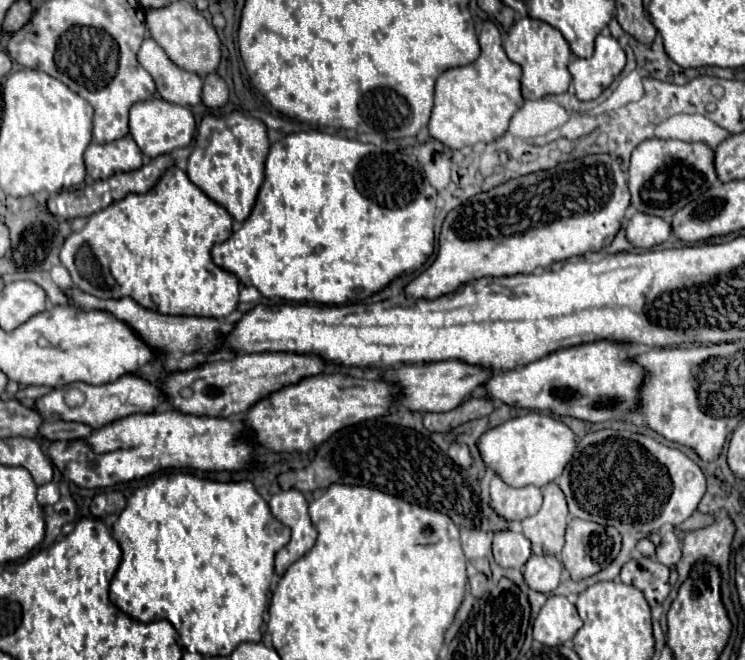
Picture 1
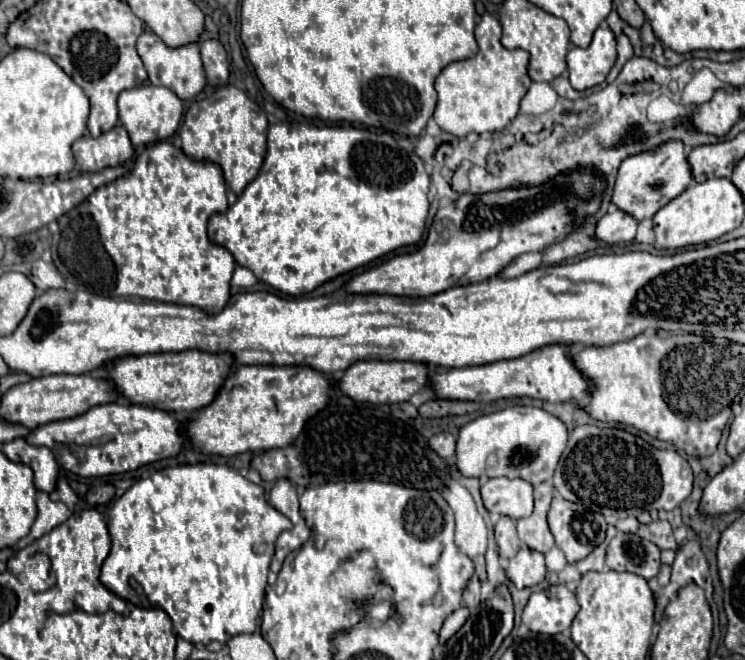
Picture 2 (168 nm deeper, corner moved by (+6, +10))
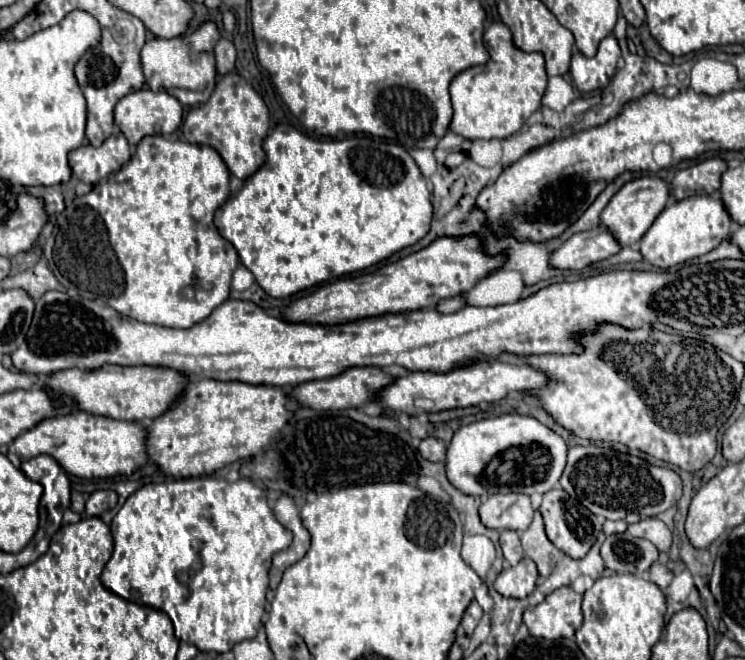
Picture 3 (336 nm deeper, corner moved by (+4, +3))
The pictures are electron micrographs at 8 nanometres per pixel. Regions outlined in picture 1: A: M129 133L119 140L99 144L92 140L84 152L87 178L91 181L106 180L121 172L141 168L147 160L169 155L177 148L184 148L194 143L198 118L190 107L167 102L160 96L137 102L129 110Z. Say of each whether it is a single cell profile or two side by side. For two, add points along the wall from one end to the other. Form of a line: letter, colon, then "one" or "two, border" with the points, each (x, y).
A: two, border (130, 135), (138, 147), (146, 158)

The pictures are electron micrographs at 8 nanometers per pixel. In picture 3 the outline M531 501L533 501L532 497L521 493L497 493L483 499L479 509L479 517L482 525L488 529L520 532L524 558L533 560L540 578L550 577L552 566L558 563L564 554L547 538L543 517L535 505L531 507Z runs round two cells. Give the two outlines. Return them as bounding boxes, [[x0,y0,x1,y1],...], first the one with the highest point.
[[479,493,535,531],[520,508,564,578]]

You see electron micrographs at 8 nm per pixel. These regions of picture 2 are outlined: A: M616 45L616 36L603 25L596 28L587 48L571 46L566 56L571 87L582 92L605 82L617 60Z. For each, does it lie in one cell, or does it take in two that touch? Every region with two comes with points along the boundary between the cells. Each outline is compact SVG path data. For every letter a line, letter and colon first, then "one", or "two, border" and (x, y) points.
A: one

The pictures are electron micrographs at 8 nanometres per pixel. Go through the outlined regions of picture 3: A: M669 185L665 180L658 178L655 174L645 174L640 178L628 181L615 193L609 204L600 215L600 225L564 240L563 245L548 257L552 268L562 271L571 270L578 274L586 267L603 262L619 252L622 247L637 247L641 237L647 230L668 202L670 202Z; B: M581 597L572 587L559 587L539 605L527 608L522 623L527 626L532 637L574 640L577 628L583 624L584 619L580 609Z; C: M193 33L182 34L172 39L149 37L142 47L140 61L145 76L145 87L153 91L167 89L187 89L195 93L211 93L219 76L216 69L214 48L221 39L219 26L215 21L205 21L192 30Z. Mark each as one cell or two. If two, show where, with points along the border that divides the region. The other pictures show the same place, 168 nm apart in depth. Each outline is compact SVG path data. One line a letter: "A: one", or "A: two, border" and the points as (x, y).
A: two, border (600, 224), (611, 235), (621, 247)
B: one
C: one

